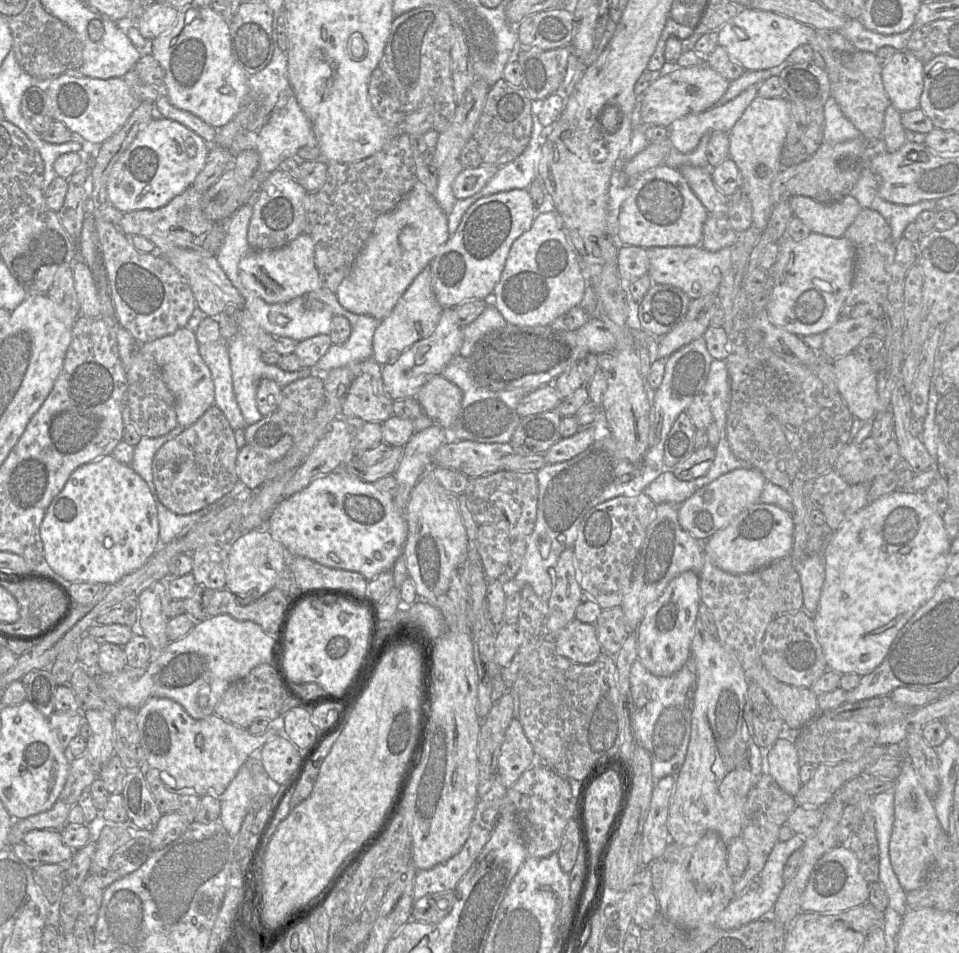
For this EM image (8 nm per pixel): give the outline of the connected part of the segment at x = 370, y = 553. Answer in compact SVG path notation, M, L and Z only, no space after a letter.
M343 470L314 478L303 490L283 498L268 520L268 530L284 546L290 557L305 557L323 566L355 571L367 580L390 570L404 553L408 537L405 511L375 483L366 482Z

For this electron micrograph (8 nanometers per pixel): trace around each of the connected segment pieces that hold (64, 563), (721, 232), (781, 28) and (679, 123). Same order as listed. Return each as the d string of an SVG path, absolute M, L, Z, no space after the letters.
M106 455L93 462L80 466L67 480L62 491L54 497L49 505L40 526L40 536L44 545L44 559L54 576L64 582L91 583L101 586L119 581L125 575L141 568L160 546L158 512L154 497L147 483L132 469L130 465L123 464L111 455Z
M709 214L703 225L701 246L709 251L718 251L733 245L740 232L736 232L725 215Z
M739 7L739 13L718 30L718 45L745 70L764 70L781 64L793 50L808 44L817 32L810 25L771 11Z
M754 84L724 105L674 121L668 129L672 146L683 154L691 153L701 138L714 131L728 133L741 118L746 108L758 96L760 84Z

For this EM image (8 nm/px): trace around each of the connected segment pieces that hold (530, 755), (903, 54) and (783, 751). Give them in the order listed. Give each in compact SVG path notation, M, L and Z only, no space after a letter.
M514 718L505 733L498 761L498 774L502 784L510 788L536 762L537 757L531 743L520 721Z
M896 51L891 59L882 65L881 76L885 92L892 104L901 113L914 110L920 105L923 91L924 63L908 51Z
M787 736L779 737L767 750L769 774L788 794L795 796L802 786L799 769L802 765L794 741Z

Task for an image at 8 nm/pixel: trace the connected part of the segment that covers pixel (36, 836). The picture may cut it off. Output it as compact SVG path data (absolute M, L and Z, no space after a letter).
M31 830L24 835L22 843L43 863L68 863L73 855L73 849L63 842L57 830Z

